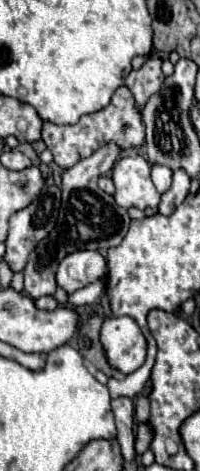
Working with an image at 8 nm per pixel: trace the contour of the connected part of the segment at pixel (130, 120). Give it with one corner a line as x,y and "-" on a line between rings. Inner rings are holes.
121,85
113,93
111,103
105,109
101,109
97,113
91,113
91,115
83,115
79,119
79,123
75,123
75,125
55,125
55,123
43,121
41,139
47,145
47,149
53,153
53,161
61,169
69,169
77,161
93,155
93,151
97,151
97,147
105,145
105,143
115,143
121,149
141,147
143,141
145,141
145,127
143,127
137,103
133,99
133,93
125,85

